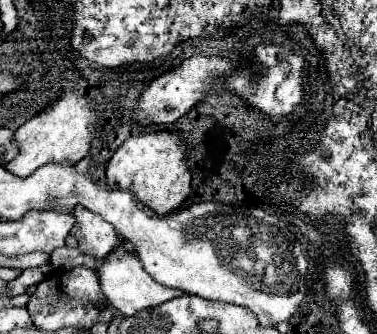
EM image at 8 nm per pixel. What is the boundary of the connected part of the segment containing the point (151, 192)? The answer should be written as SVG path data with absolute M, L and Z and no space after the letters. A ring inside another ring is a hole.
M144 132L126 138L108 162L106 178L110 188L130 190L156 214L168 214L186 202L192 192L192 172L188 164L188 146L180 132Z

